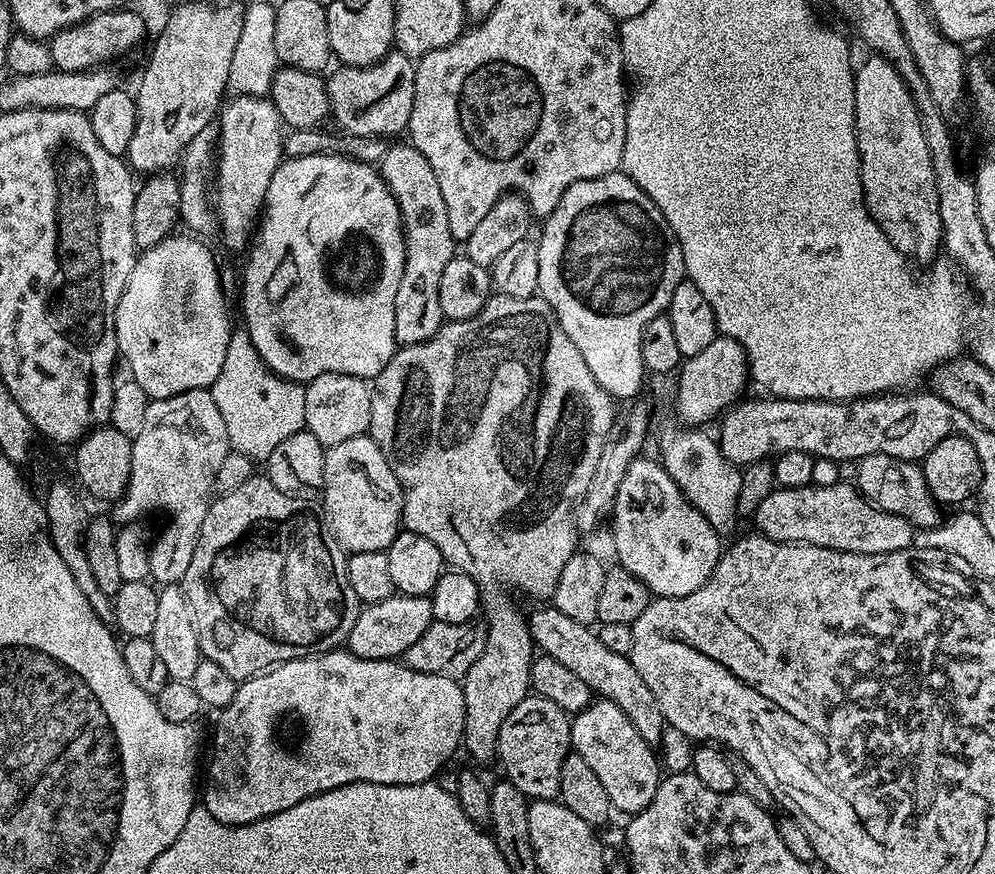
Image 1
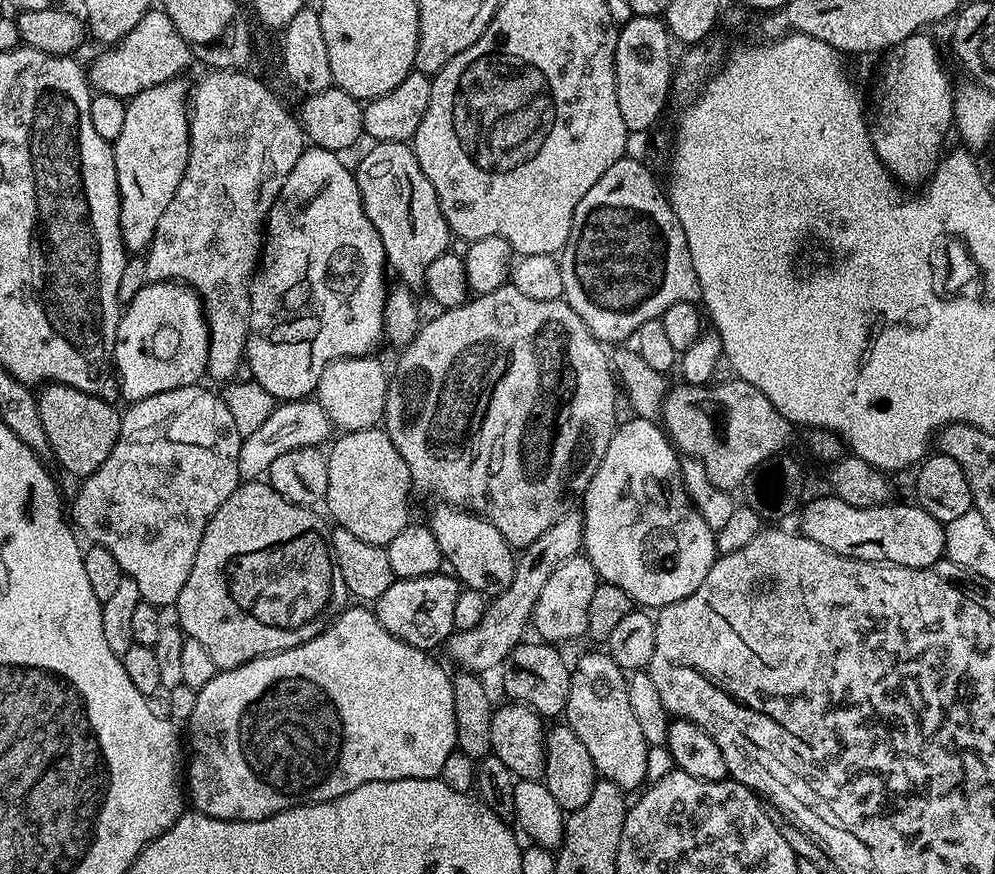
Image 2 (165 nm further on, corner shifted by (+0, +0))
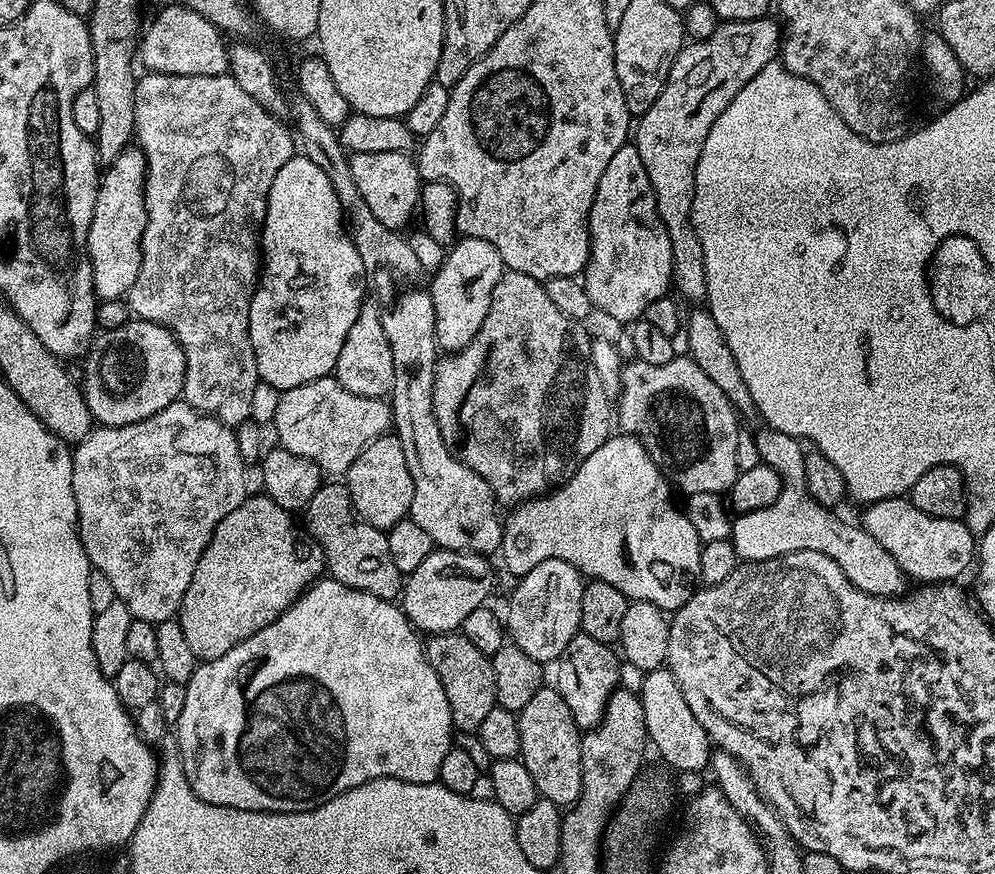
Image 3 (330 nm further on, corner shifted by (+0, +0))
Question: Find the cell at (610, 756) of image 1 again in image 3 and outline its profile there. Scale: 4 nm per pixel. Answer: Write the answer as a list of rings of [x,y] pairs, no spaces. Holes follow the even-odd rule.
[[[582,631],[570,638],[570,646],[566,646],[566,650],[562,650],[560,657],[555,660],[554,687],[562,694],[562,702],[570,706],[570,714],[581,730],[596,727],[604,717],[608,699],[620,687],[621,663],[621,657],[615,647],[598,642],[598,638],[590,638]]]

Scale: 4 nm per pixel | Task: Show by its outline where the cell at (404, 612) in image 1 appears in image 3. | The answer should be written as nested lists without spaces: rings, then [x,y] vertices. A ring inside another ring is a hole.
[[[433,550],[430,554],[430,558],[426,558],[426,562],[422,562],[422,566],[418,566],[418,570],[407,573],[406,579],[402,584],[402,607],[404,609],[404,615],[407,616],[410,623],[412,623],[412,627],[424,634],[454,632],[463,629],[466,617],[469,616],[473,610],[485,607],[487,600],[484,599],[492,592],[492,568],[488,565],[488,560],[489,557],[487,555],[478,552],[446,552],[443,550]]]

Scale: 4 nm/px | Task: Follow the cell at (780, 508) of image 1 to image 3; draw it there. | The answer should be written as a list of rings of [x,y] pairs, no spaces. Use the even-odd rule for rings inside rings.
[[[908,498],[879,500],[867,505],[863,511],[862,527],[890,554],[890,558],[894,558],[894,562],[898,562],[905,577],[920,580],[916,582],[959,581],[959,576],[968,567],[971,569],[977,559],[978,540],[964,520],[922,514]]]

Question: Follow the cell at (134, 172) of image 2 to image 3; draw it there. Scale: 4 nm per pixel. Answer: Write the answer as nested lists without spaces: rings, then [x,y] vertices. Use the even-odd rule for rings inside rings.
[[[129,146],[118,156],[113,164],[103,169],[100,189],[96,192],[94,202],[94,218],[88,227],[88,257],[92,263],[92,277],[95,291],[101,301],[124,300],[130,286],[138,278],[138,270],[142,266],[142,250],[140,243],[146,230],[146,202],[144,201],[144,181],[148,179],[148,163],[144,157],[144,149]]]

